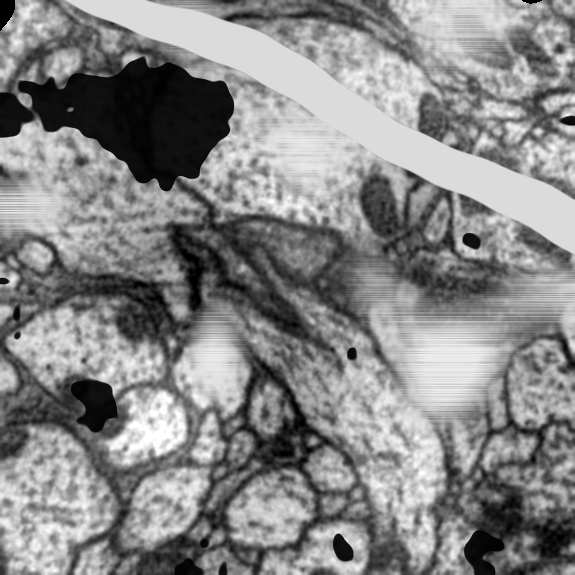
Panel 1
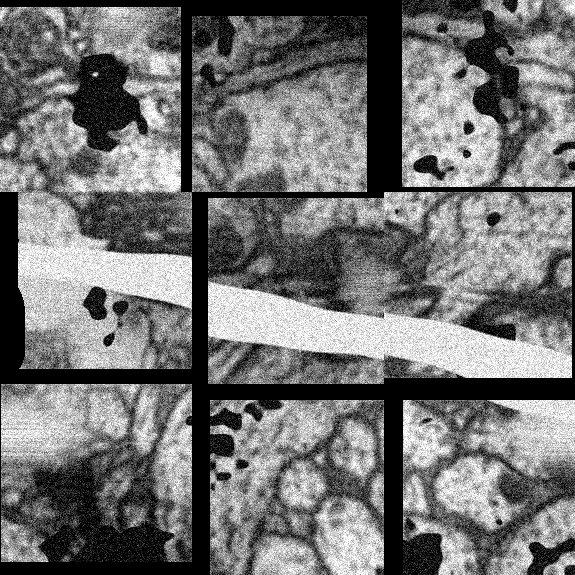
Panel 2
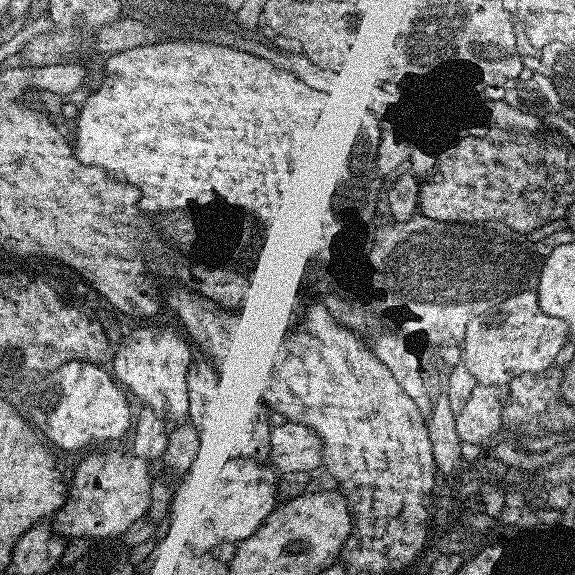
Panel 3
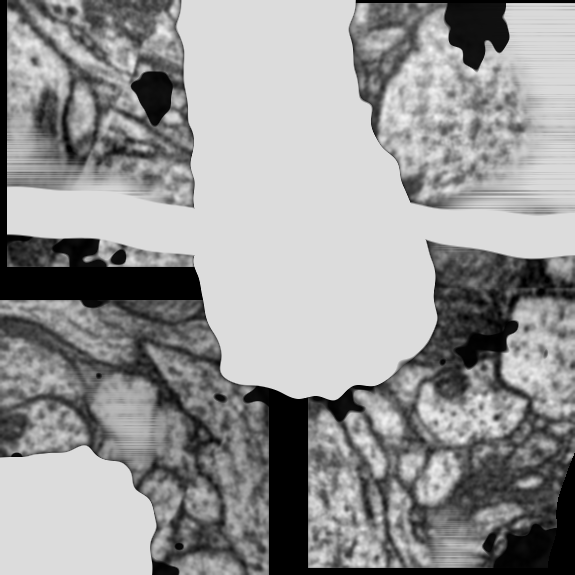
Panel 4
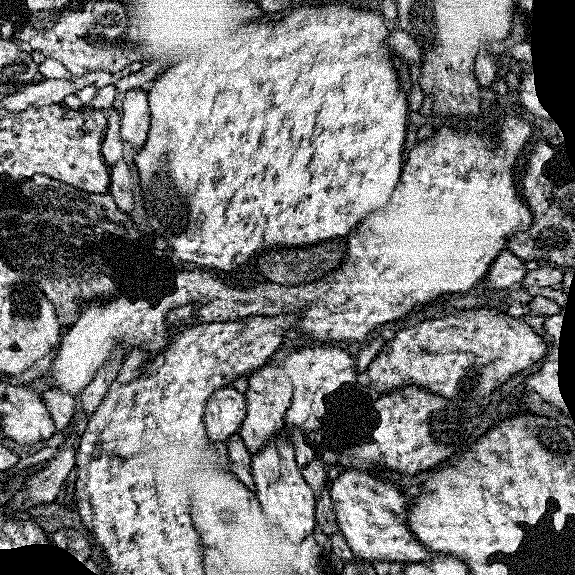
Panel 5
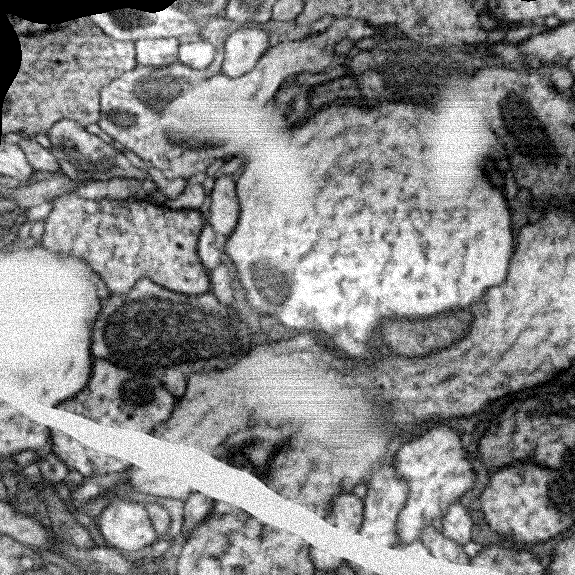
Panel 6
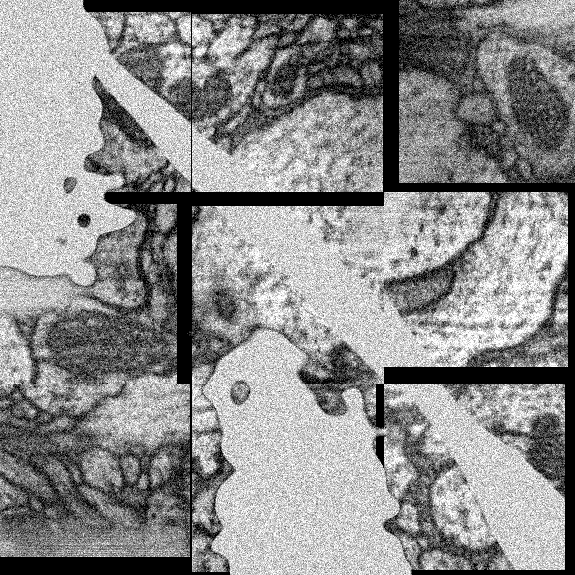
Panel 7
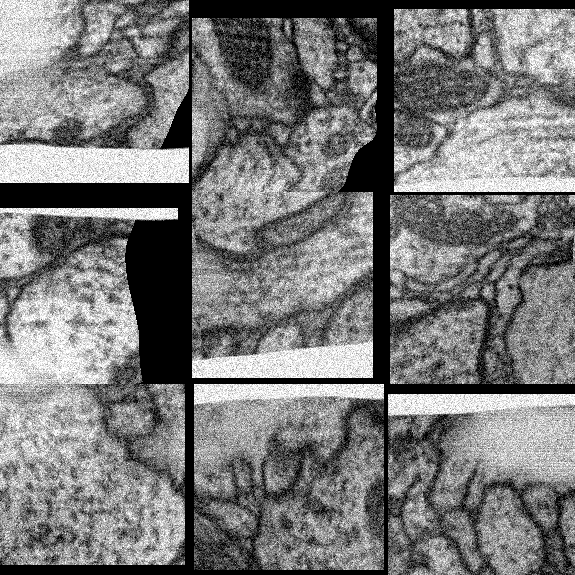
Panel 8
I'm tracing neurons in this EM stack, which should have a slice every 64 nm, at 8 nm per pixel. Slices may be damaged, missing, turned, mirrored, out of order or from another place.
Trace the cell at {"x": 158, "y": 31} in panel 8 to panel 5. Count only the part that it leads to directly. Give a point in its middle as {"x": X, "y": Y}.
{"x": 544, "y": 278}

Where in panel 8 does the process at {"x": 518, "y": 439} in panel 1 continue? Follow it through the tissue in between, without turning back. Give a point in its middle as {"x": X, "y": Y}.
{"x": 210, "y": 475}

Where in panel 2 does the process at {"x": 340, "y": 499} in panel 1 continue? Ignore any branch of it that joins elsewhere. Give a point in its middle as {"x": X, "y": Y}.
{"x": 301, "y": 524}

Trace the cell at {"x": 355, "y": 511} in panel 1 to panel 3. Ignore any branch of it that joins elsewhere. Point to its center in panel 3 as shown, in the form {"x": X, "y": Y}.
{"x": 324, "y": 482}

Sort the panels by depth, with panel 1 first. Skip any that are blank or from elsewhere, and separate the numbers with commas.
1, 2, 3, 4, 5, 6, 7, 8

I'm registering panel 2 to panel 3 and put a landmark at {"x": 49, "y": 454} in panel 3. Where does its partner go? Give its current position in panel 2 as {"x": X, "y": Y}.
{"x": 506, "y": 544}

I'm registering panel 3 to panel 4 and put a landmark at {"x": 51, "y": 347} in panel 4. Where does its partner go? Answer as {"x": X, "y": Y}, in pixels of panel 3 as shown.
{"x": 76, "y": 298}

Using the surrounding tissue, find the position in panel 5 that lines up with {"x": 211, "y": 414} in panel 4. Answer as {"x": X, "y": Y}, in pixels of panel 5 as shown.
{"x": 230, "y": 360}

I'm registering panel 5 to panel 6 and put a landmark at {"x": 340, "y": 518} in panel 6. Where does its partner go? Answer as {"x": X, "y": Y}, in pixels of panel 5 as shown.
{"x": 224, "y": 415}

